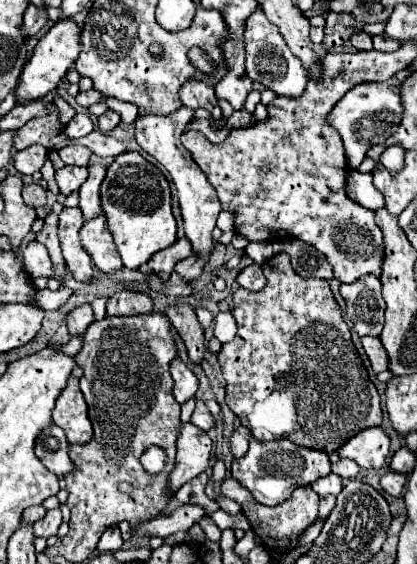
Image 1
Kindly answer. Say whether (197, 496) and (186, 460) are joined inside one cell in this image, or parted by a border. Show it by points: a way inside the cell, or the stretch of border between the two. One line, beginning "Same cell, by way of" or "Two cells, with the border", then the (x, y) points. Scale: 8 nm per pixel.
Two cells, with the border (173, 494), (177, 493), (177, 490), (185, 482), (205, 472)

